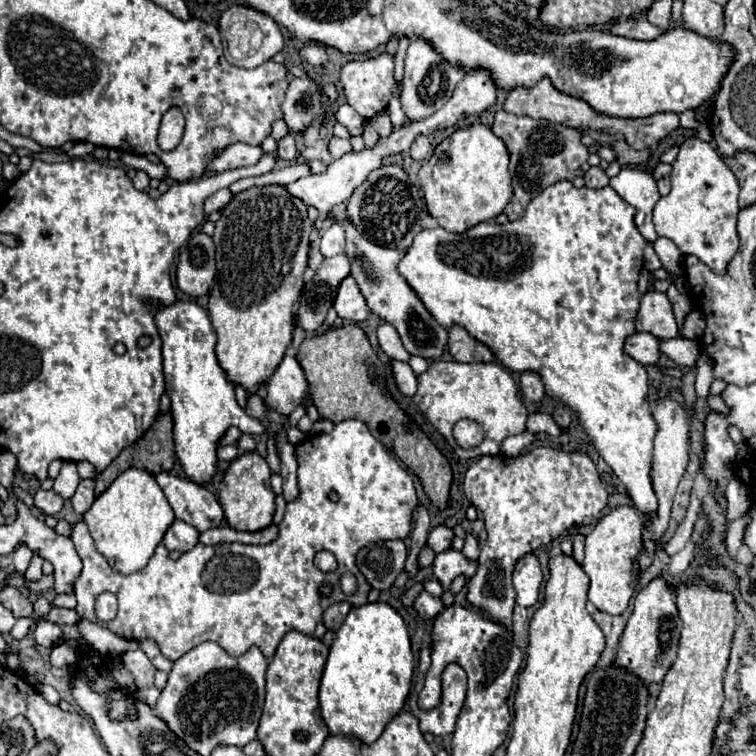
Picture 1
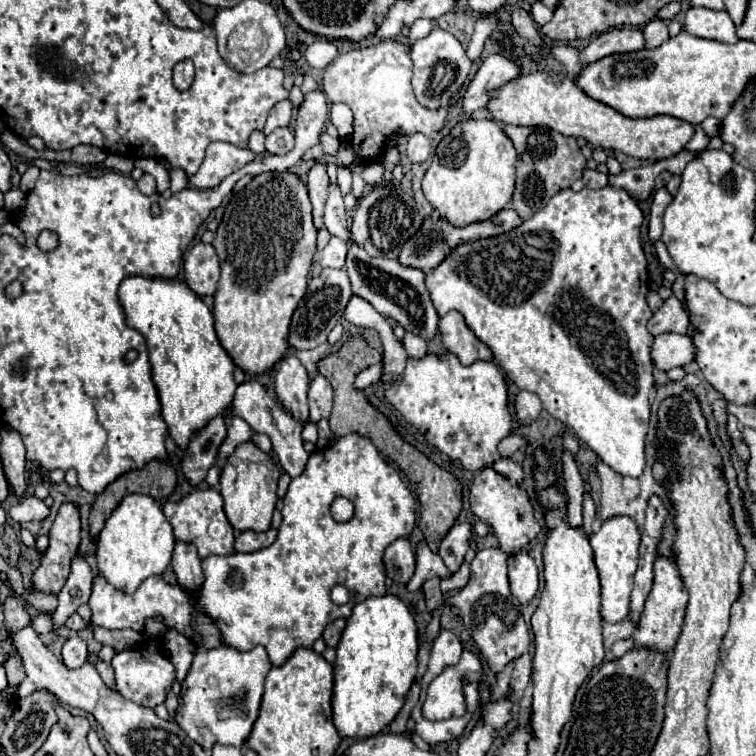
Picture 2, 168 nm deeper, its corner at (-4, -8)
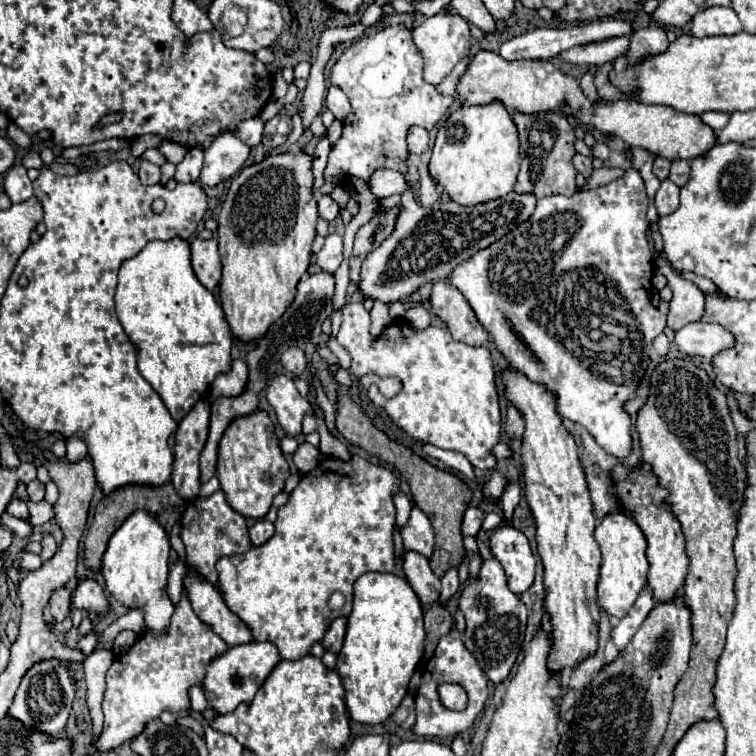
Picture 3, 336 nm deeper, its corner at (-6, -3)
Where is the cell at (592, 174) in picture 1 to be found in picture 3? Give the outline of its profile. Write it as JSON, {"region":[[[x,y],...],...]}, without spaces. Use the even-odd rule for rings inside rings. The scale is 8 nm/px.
{"region":[[[575,155],[575,157],[573,157],[573,165],[575,165],[575,169],[577,169],[585,179],[591,177],[591,173],[593,173],[593,165],[591,165],[591,159],[589,159],[589,157]]]}

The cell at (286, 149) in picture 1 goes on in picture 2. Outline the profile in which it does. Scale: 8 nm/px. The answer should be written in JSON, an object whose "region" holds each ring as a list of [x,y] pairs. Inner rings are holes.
{"region":[[[277,128],[265,138],[265,148],[269,154],[287,154],[295,144],[295,138],[289,128]]]}

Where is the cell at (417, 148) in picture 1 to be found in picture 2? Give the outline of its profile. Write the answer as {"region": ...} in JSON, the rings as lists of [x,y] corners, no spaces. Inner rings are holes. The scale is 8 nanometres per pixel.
{"region":[[[413,134],[407,142],[407,156],[411,162],[425,162],[431,152],[431,140],[423,134]]]}

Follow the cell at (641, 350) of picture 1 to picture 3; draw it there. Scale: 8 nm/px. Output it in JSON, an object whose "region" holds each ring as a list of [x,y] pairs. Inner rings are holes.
{"region":[[[689,323],[683,329],[675,331],[673,343],[679,347],[681,353],[689,357],[705,357],[713,359],[715,353],[731,347],[735,337],[719,327],[717,323]]]}

